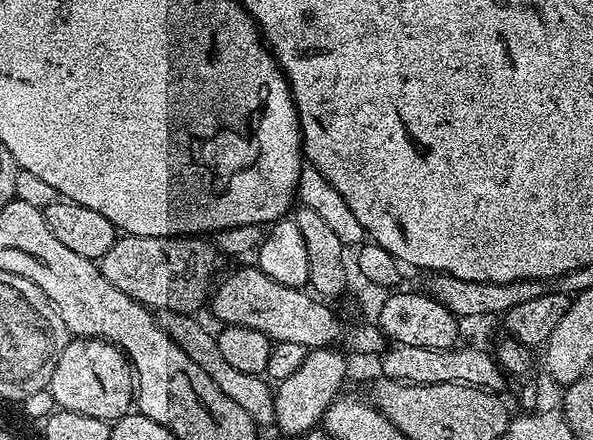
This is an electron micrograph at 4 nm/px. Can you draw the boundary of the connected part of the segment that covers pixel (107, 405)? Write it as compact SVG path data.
M78 337L69 340L68 346L58 355L58 367L54 367L50 394L59 408L74 411L78 415L94 415L109 423L124 417L134 409L134 374L132 365L116 345L101 337Z

